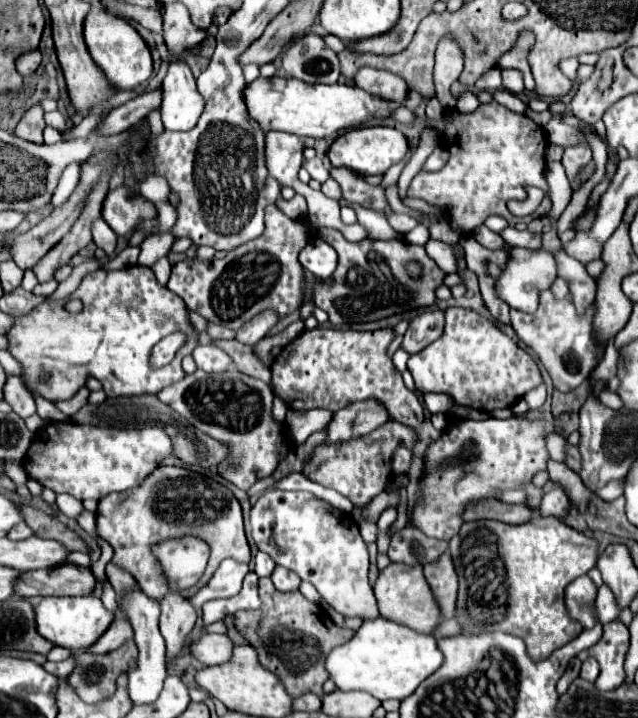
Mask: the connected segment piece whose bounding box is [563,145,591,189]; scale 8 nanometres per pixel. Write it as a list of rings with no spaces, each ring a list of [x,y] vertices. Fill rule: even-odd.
[[[575,145],[575,147],[565,149],[565,153],[563,153],[563,165],[565,165],[567,177],[569,177],[569,181],[571,181],[571,185],[575,189],[577,189],[577,185],[573,183],[573,179],[579,173],[579,169],[585,167],[589,161],[591,161],[591,149],[589,149],[589,145]]]

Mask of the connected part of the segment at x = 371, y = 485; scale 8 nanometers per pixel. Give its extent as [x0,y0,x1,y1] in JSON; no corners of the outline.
[303,420,417,505]

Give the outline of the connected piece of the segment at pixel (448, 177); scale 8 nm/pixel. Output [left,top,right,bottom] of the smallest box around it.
[407,101,551,235]

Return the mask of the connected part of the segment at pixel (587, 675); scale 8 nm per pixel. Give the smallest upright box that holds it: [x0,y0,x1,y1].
[581,657,599,681]

